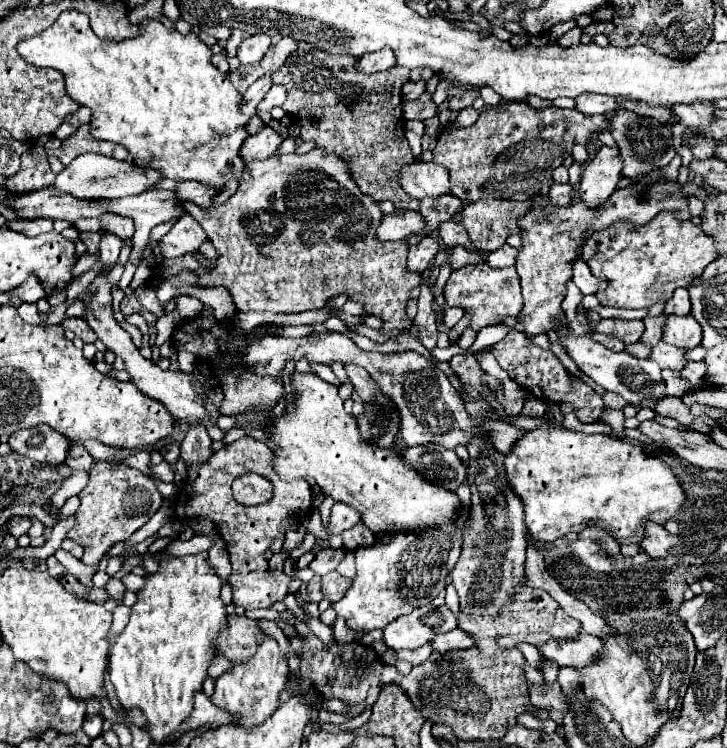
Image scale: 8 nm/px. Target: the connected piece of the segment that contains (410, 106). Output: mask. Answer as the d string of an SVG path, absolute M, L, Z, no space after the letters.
M425 93L415 101L405 101L403 103L403 117L405 119L417 119L417 121L427 121L429 117L437 115L437 105L431 101L431 95Z

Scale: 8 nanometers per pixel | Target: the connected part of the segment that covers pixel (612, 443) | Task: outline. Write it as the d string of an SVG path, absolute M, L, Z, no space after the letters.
M543 425L535 431L527 431L513 447L513 451L509 455L505 455L505 471L507 471L507 481L509 485L513 487L513 491L521 497L523 505L525 505L525 525L531 533L531 537L535 541L555 541L557 537L563 537L567 535L569 531L575 531L575 533L581 533L581 529L589 527L589 525L597 525L601 529L605 529L607 533L611 533L619 545L641 545L641 537L645 537L645 525L647 523L659 523L663 525L665 521L671 521L671 519L679 519L681 517L681 511L685 509L685 489L683 485L679 483L679 477L671 471L671 467L661 461L659 455L651 455L647 453L641 445L631 445L629 441L623 441L623 439L615 439L615 437L609 437L609 435L585 435L585 433L573 433L573 431L567 431L563 427L553 427L553 425Z

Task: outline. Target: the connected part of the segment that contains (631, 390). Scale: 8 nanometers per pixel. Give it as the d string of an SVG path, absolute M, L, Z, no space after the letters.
M561 329L559 335L563 337L565 351L577 363L577 367L587 377L591 377L597 385L601 385L605 391L613 391L613 393L621 395L629 405L649 407L649 409L655 409L657 407L657 401L661 397L665 397L665 387L667 385L661 379L661 369L651 359L637 359L637 357L627 355L625 351L621 351L621 353L609 351L603 345L595 343L589 333L587 335L581 335L581 337L575 337L567 329Z

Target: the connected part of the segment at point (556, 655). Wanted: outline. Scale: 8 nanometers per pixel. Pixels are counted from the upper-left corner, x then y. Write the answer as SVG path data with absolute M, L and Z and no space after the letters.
M581 631L575 639L553 639L539 643L537 649L549 661L555 661L561 667L583 669L589 661L597 661L597 653L601 653L601 637L589 635Z

